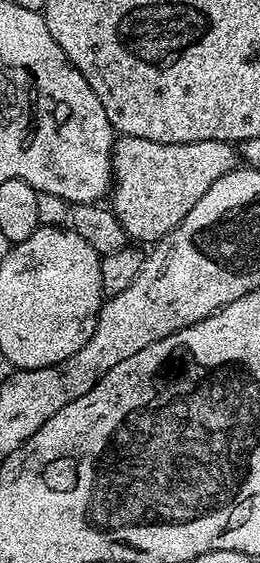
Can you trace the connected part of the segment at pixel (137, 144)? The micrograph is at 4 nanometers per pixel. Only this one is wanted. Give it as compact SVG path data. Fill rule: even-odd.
M121 136L113 145L113 179L115 183L111 188L111 209L117 216L118 222L121 223L126 237L130 241L142 240L145 246L152 246L158 240L162 240L171 230L175 230L175 226L179 226L179 222L183 222L183 218L187 218L187 214L191 210L191 206L195 206L195 202L199 202L199 198L203 198L203 194L207 194L207 190L211 190L211 186L219 178L223 178L223 174L234 172L239 166L239 152L232 143L223 140L208 140L207 142L191 142L190 144L160 144L159 142L151 142L147 138L135 138L134 136Z

